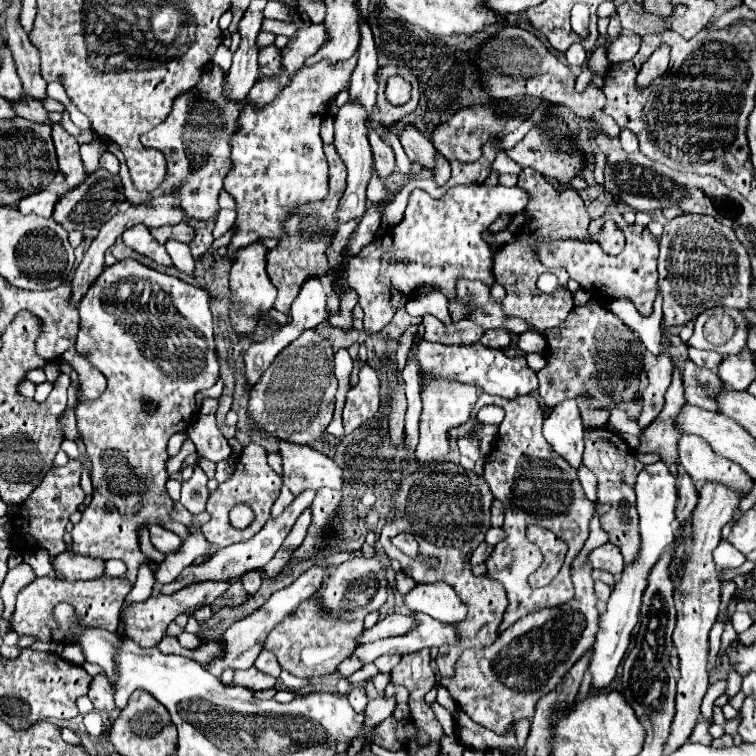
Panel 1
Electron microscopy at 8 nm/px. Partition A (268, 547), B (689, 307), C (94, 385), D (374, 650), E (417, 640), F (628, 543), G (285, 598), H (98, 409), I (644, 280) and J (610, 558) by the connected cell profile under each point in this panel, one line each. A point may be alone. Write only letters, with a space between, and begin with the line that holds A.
A
B
C
D E
F
G
H
I
J

